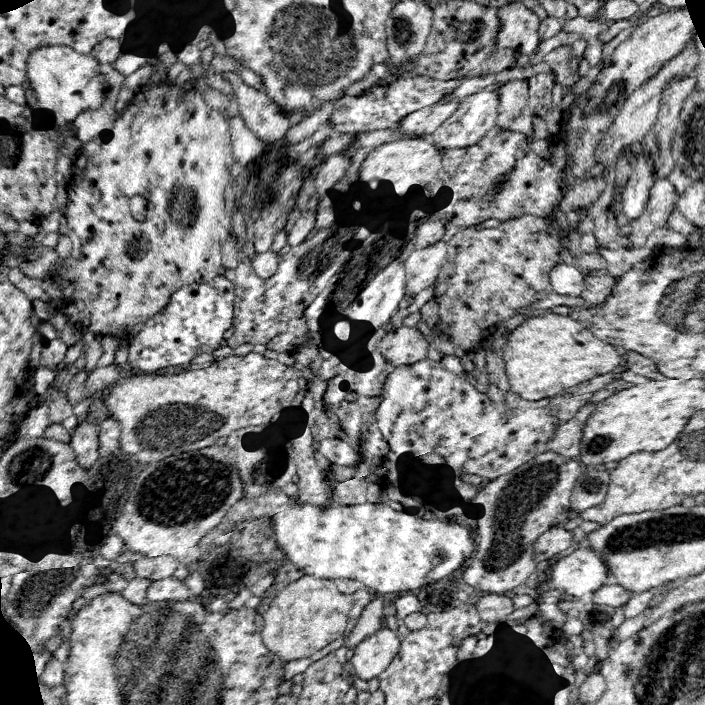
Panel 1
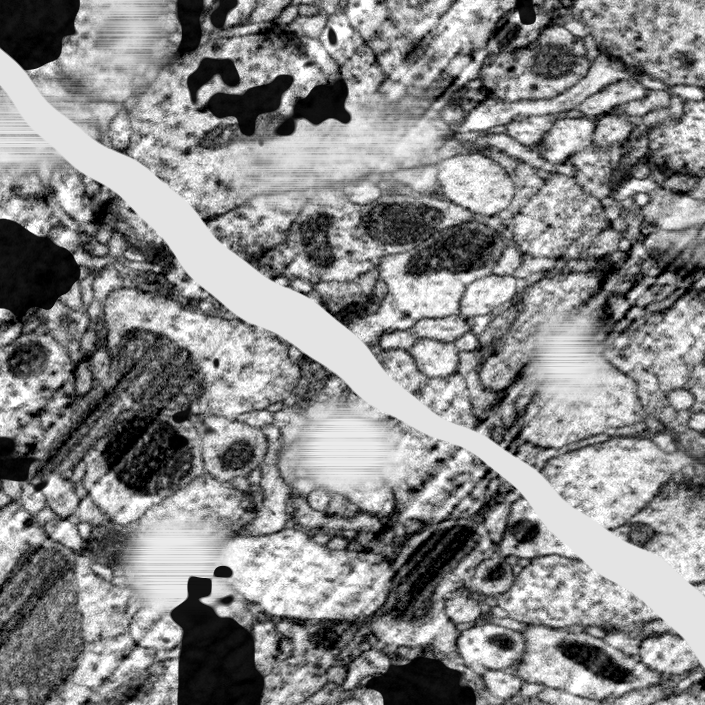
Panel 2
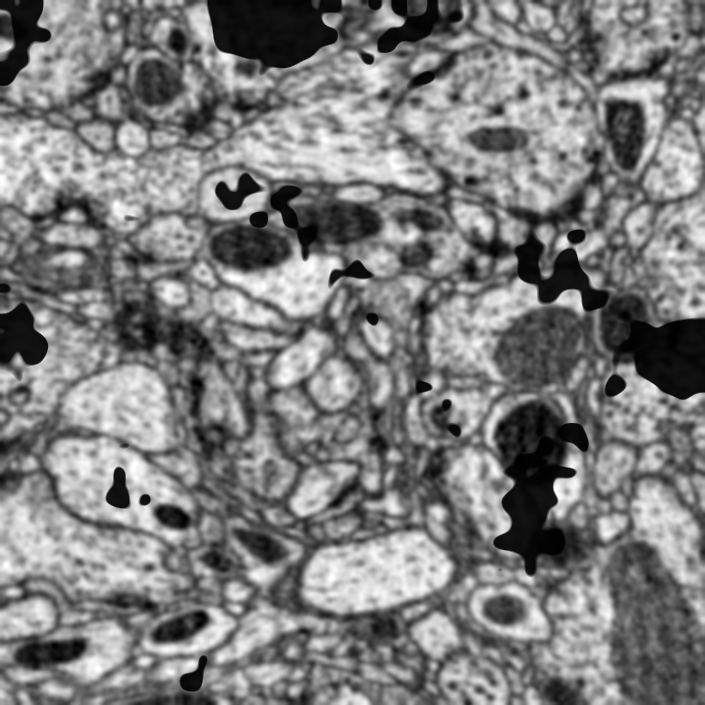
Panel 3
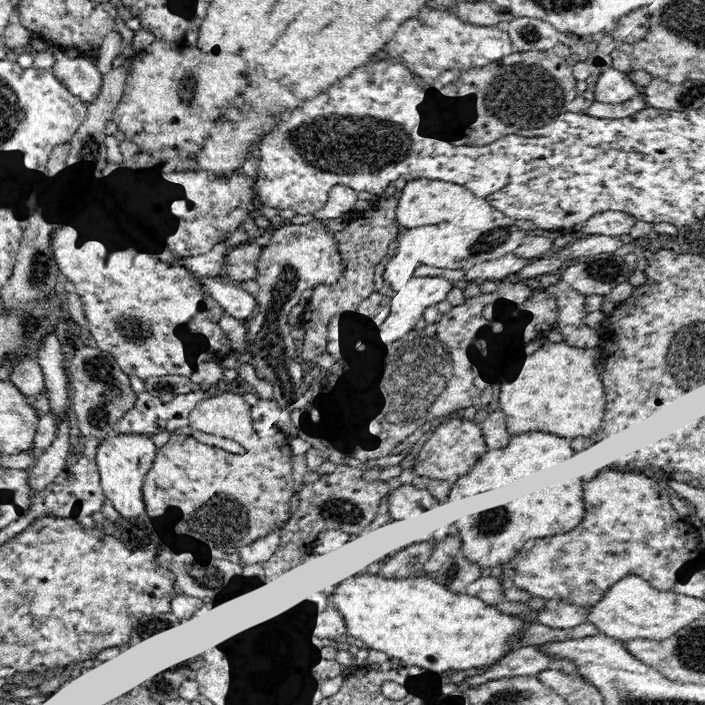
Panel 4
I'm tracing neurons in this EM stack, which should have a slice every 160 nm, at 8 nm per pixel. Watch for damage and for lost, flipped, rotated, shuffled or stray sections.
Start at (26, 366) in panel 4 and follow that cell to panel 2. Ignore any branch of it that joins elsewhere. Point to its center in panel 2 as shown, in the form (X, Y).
(60, 495)

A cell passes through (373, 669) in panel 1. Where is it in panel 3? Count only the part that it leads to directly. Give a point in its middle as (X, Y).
(438, 634)

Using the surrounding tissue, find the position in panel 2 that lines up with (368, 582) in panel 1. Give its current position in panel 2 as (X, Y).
(253, 601)

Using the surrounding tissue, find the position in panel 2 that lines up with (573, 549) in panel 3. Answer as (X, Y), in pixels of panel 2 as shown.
(107, 551)

